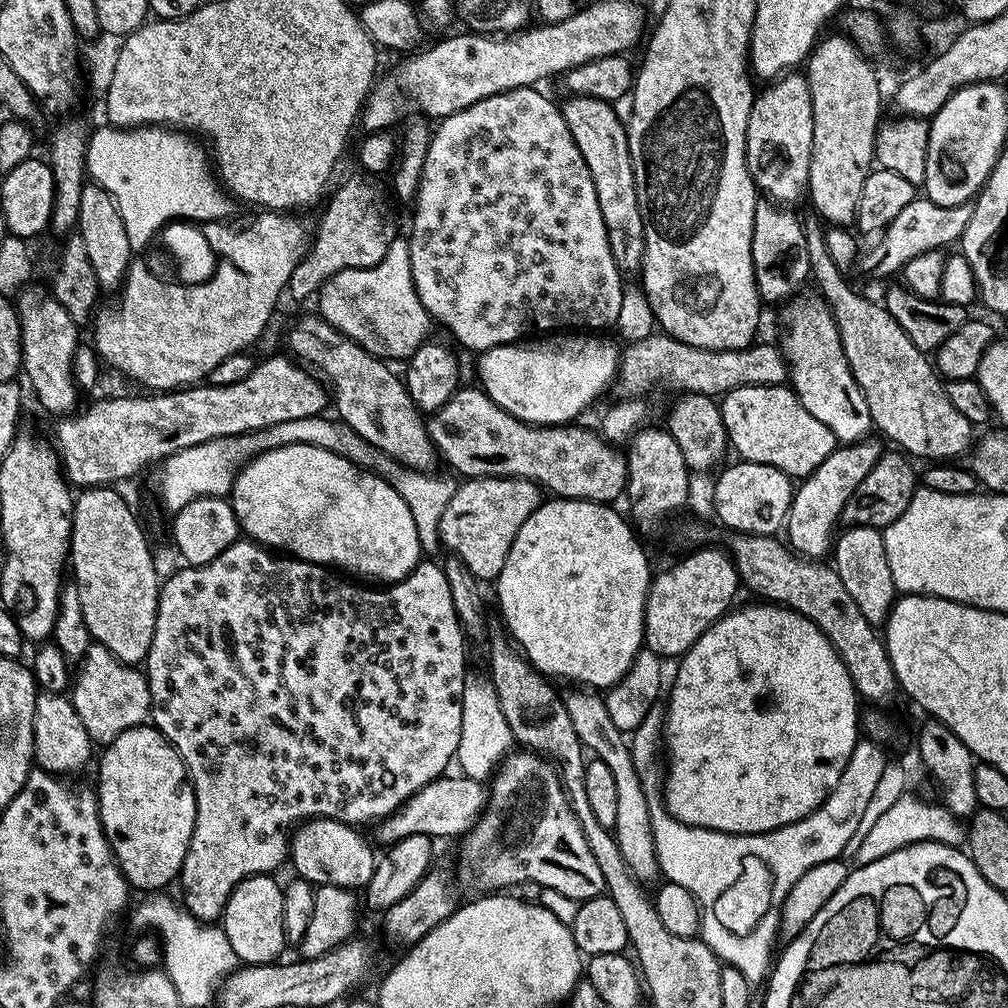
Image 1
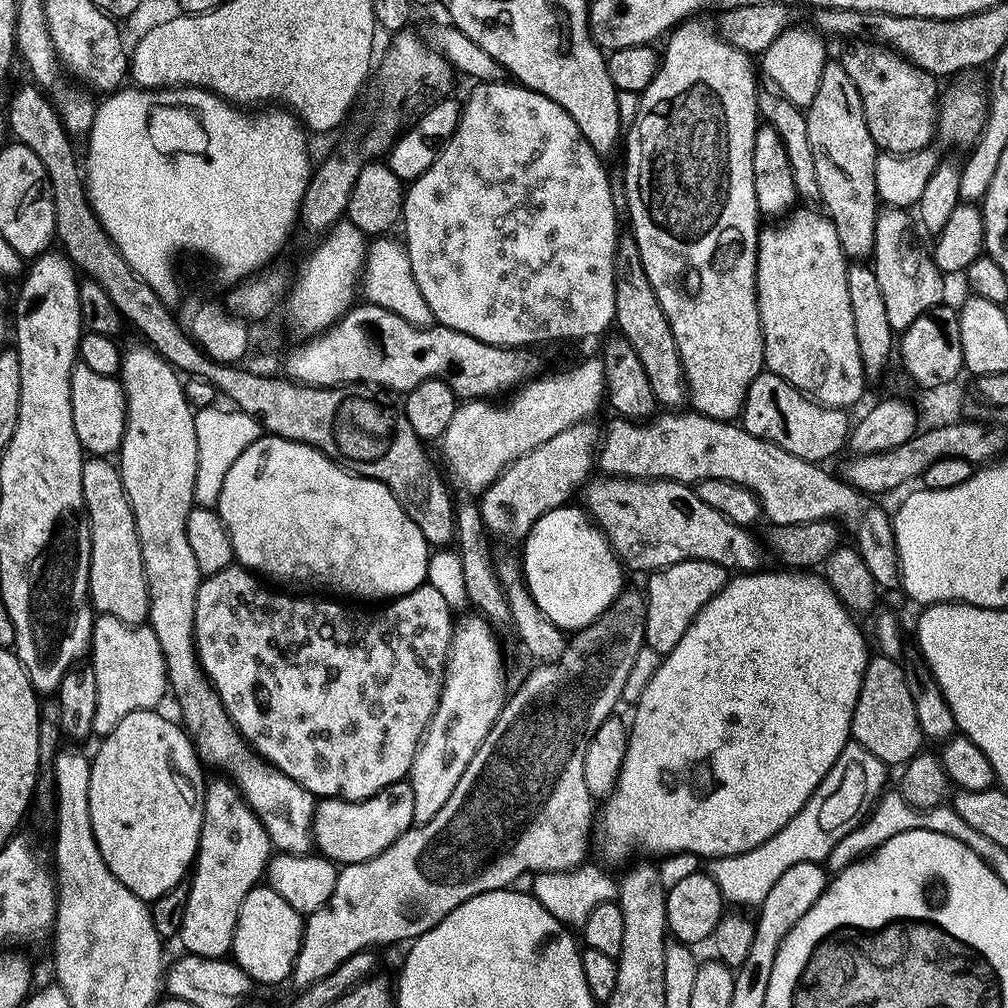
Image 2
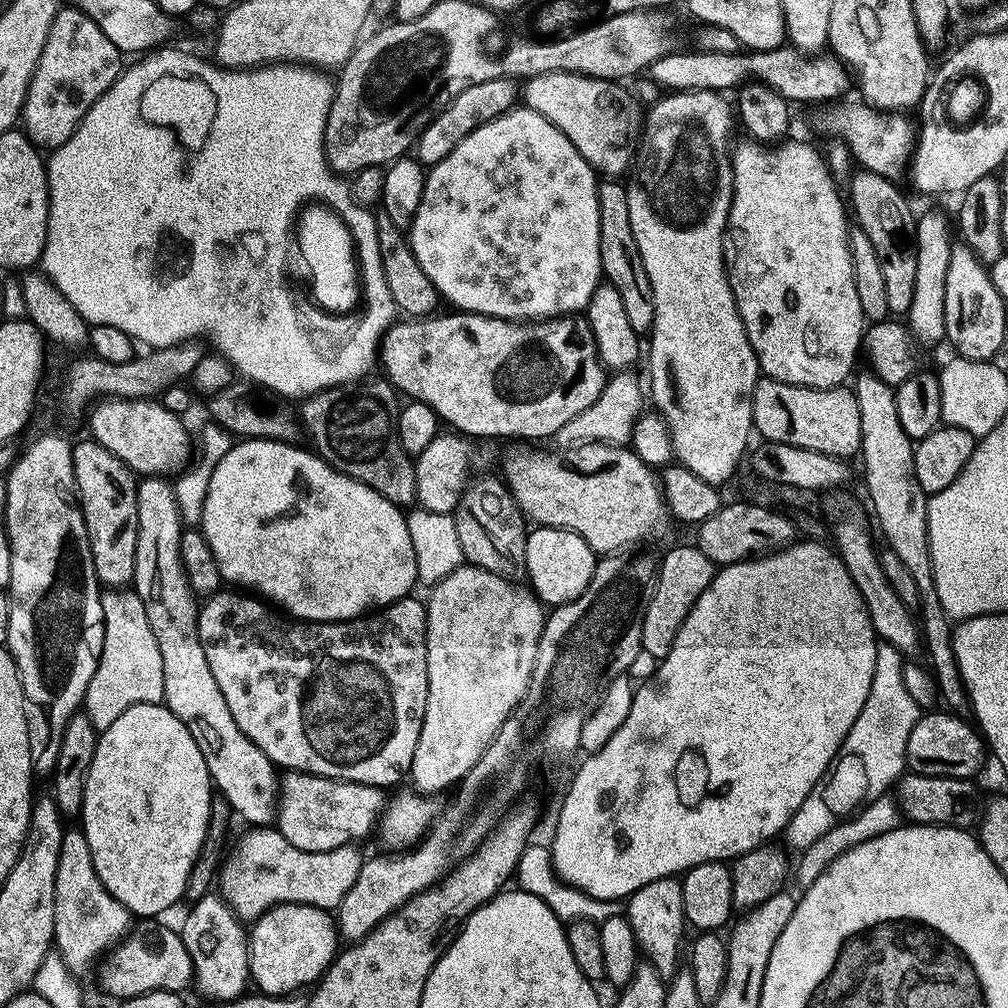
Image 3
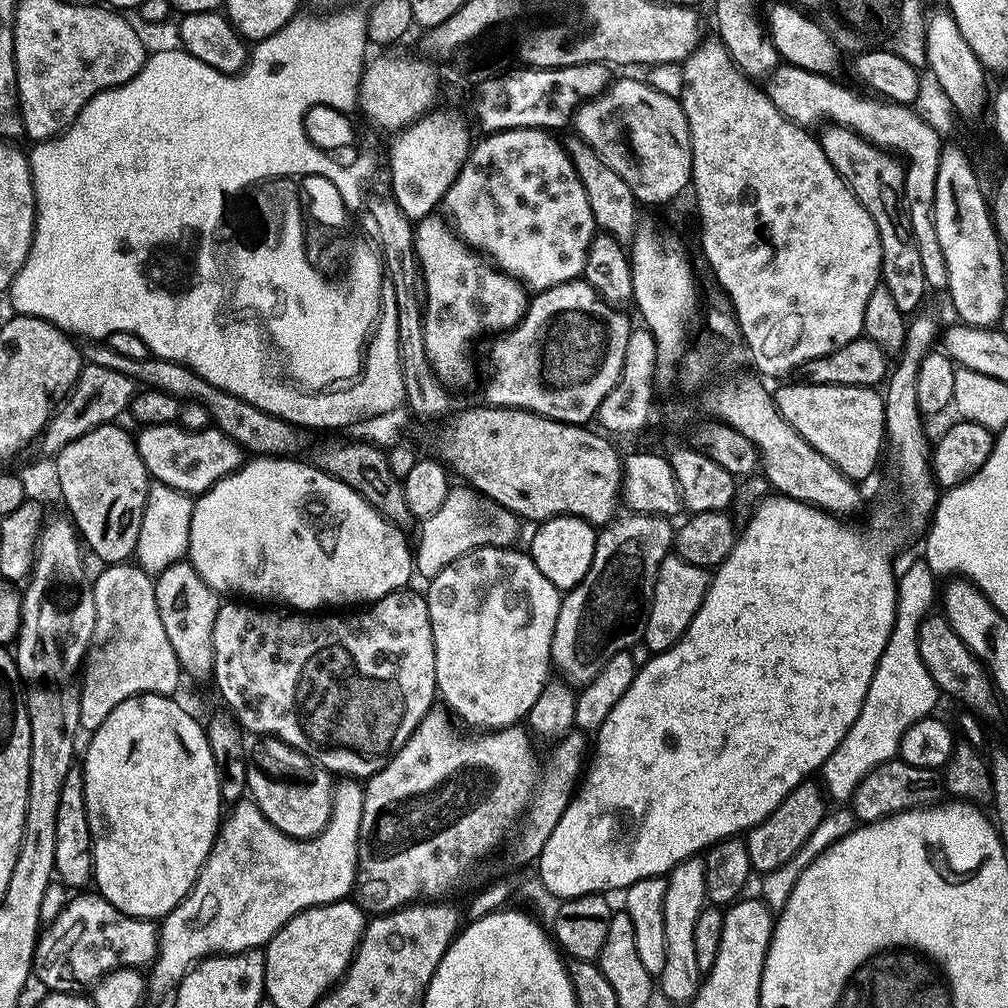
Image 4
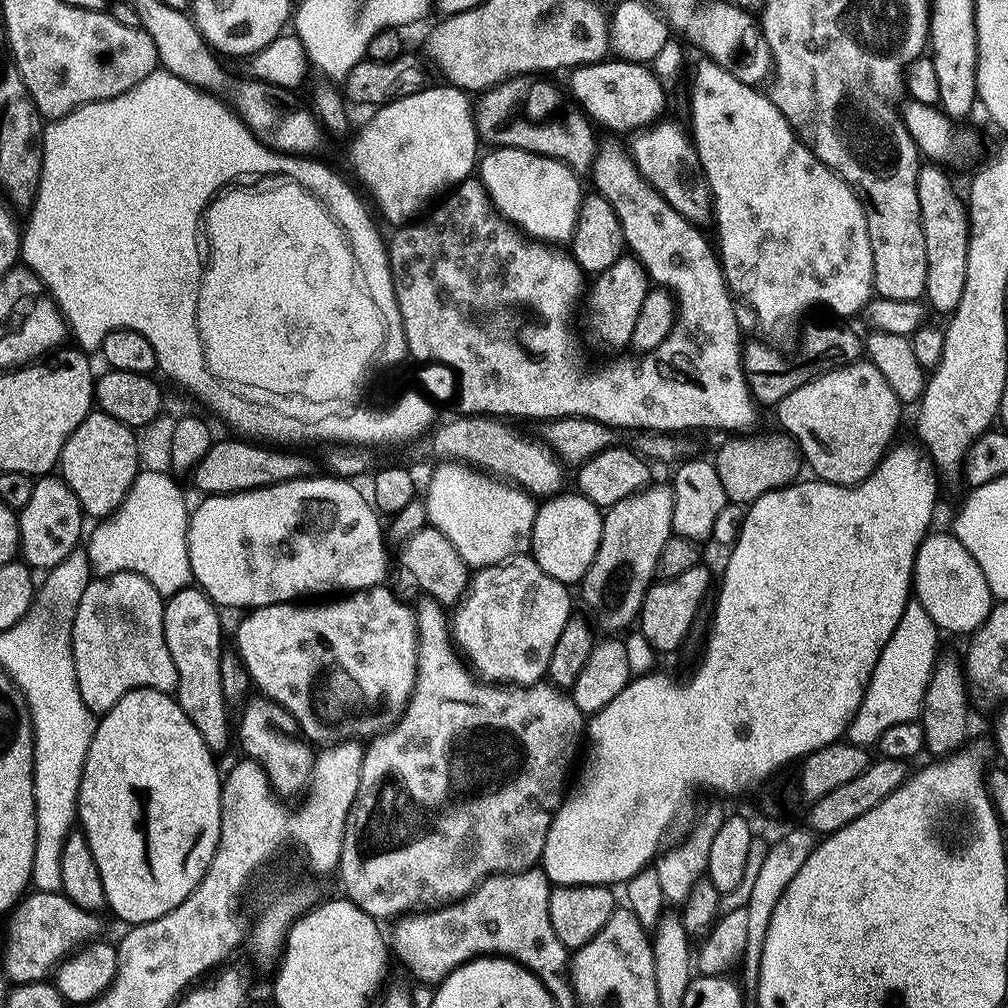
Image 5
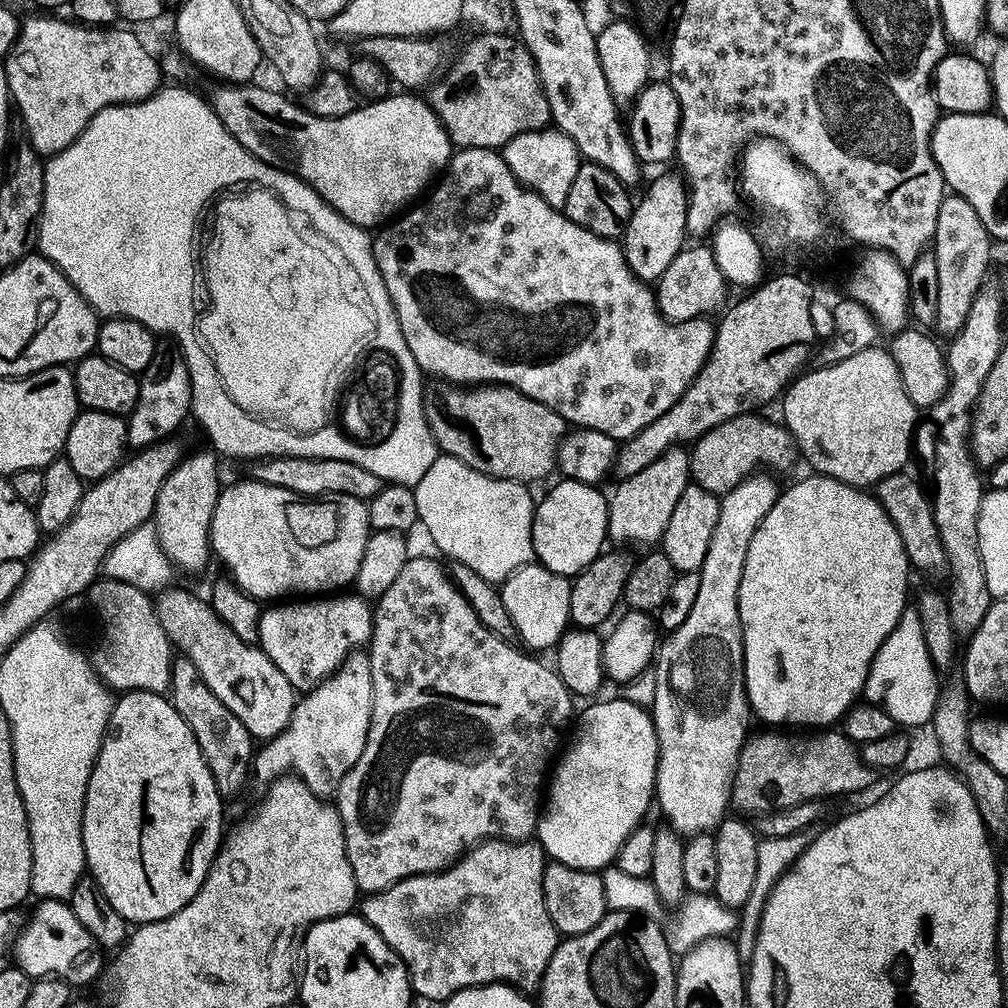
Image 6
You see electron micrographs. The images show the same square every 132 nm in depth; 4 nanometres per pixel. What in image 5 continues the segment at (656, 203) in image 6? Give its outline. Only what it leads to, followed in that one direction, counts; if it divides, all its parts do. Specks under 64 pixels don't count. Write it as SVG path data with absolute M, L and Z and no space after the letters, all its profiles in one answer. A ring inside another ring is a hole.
M625 254L606 271L599 273L591 281L586 292L586 304L592 311L592 336L601 340L608 348L628 348L632 343L634 322L638 322L638 310L642 310L642 301L650 290L648 273L635 256Z

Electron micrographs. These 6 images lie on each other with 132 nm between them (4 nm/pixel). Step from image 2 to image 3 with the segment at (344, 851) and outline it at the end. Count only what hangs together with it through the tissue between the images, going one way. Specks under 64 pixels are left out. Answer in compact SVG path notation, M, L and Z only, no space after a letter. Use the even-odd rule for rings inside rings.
M288 770L283 773L282 783L278 788L276 828L298 850L325 852L338 846L360 842L363 836L368 836L371 832L373 835L385 803L385 793L373 784L355 784L349 780L328 779L325 776L312 776L309 772Z

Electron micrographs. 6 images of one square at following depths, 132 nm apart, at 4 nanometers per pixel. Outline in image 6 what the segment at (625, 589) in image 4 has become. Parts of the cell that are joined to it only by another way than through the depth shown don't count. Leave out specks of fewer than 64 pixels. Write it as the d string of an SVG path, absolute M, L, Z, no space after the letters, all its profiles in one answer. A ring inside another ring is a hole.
M680 446L666 450L646 470L638 470L615 485L616 493L611 493L608 502L607 539L616 544L659 545L678 498L689 485L689 453Z

